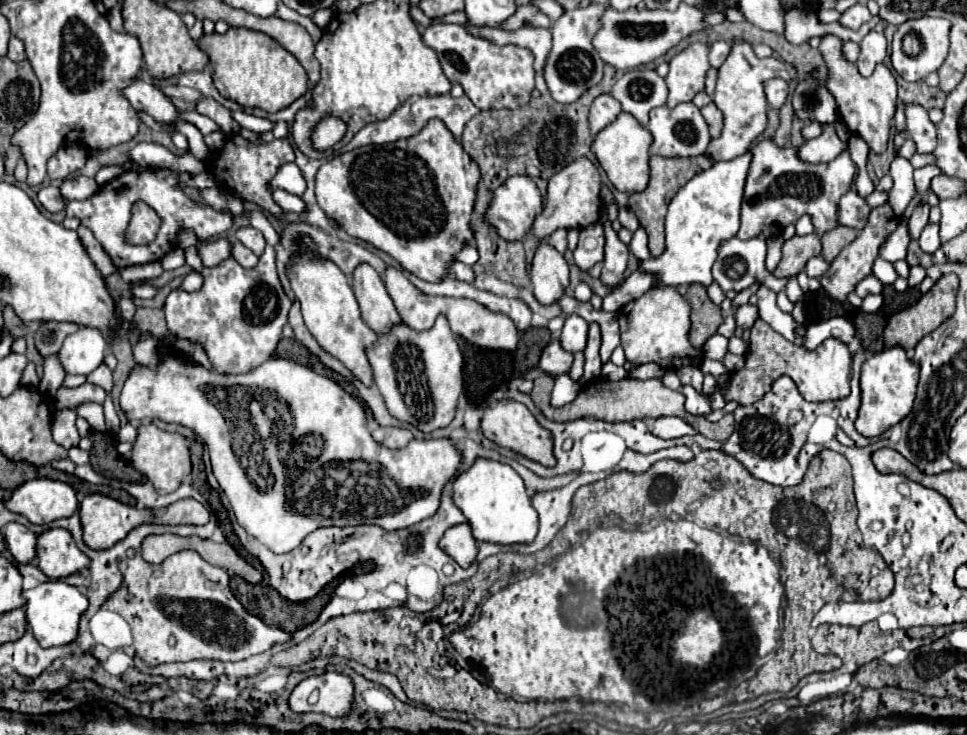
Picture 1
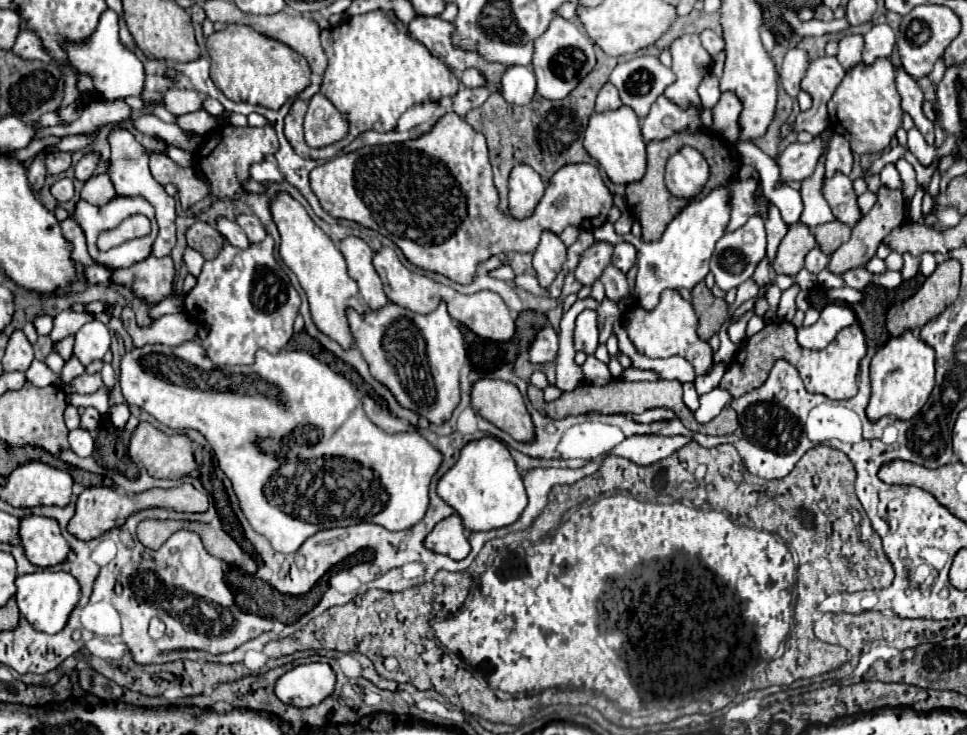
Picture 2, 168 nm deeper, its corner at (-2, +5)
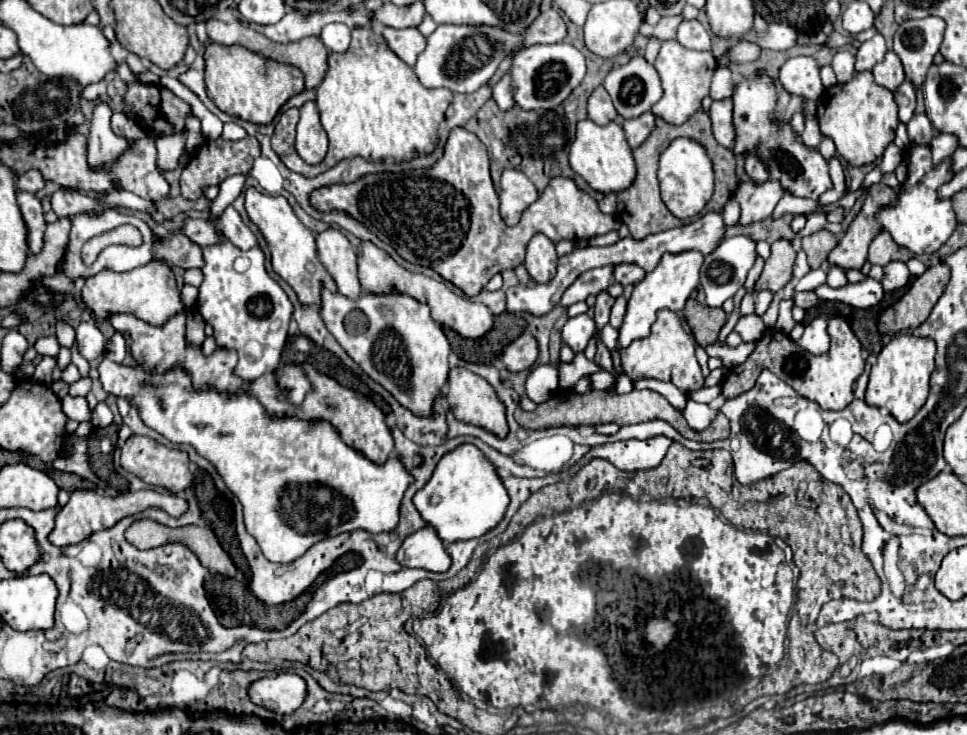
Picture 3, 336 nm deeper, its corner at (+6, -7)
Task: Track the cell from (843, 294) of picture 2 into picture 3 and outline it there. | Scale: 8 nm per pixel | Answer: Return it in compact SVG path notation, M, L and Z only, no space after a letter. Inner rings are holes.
M809 291L809 293L797 293L795 295L795 305L803 307L803 309L809 309L809 307L817 305L817 295L813 291Z

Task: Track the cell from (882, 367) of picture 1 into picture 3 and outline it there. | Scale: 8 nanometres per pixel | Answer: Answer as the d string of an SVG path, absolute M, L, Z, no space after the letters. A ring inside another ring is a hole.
M899 333L881 349L877 363L871 367L865 399L869 405L887 409L899 423L905 423L905 421L913 419L915 413L925 405L925 399L929 395L929 377L931 377L933 369L935 369L935 341L929 337L915 337L911 333Z

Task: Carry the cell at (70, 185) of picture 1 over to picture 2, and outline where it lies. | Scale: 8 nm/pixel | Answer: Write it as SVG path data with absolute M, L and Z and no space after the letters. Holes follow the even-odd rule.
M85 155L77 165L75 165L75 179L77 181L87 181L91 175L93 175L93 169L95 169L95 165L97 165L97 157L99 155Z

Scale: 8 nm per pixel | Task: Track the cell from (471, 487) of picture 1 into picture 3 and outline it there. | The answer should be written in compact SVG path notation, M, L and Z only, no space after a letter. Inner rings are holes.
M465 443L441 457L427 485L415 493L413 503L423 521L437 531L439 539L453 543L481 537L497 527L509 505L509 495L491 461L475 445Z

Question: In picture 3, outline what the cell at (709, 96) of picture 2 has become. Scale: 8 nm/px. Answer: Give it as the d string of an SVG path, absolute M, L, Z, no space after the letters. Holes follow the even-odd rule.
M717 67L711 83L711 97L713 99L727 99L731 97L733 81L731 81L731 69L729 67Z

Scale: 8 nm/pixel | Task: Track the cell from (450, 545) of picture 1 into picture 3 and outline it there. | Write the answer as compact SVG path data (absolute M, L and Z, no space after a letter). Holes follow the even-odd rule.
M423 527L405 537L395 559L403 567L421 567L427 571L447 571L451 565L443 541L431 527Z

